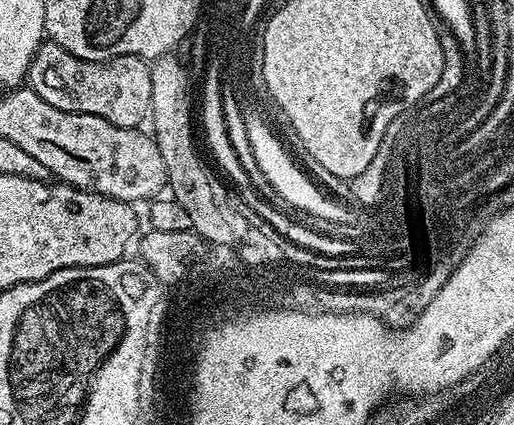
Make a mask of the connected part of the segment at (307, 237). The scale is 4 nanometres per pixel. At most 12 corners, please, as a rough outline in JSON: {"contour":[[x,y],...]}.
{"contour":[[217,83],[199,95],[199,123],[220,174],[289,243],[316,255],[354,254],[256,191],[228,135]]}

